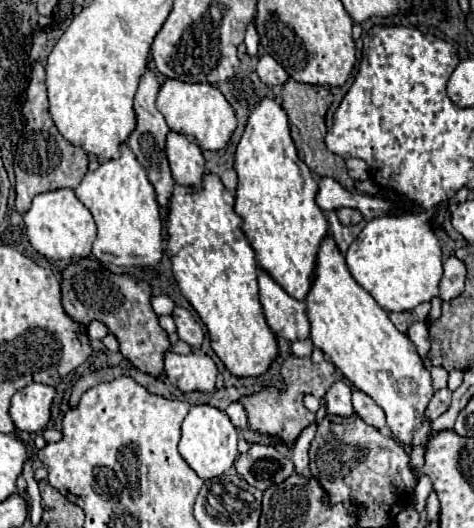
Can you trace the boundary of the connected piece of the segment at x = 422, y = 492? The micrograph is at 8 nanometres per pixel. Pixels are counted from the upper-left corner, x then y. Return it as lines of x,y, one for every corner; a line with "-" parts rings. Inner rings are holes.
427,475
420,476
414,492
415,504
417,504
417,510
419,510
419,512
423,512
423,508
425,508
425,502
427,502
427,496
429,496
431,488
433,488
433,484
431,484
430,478
427,478

